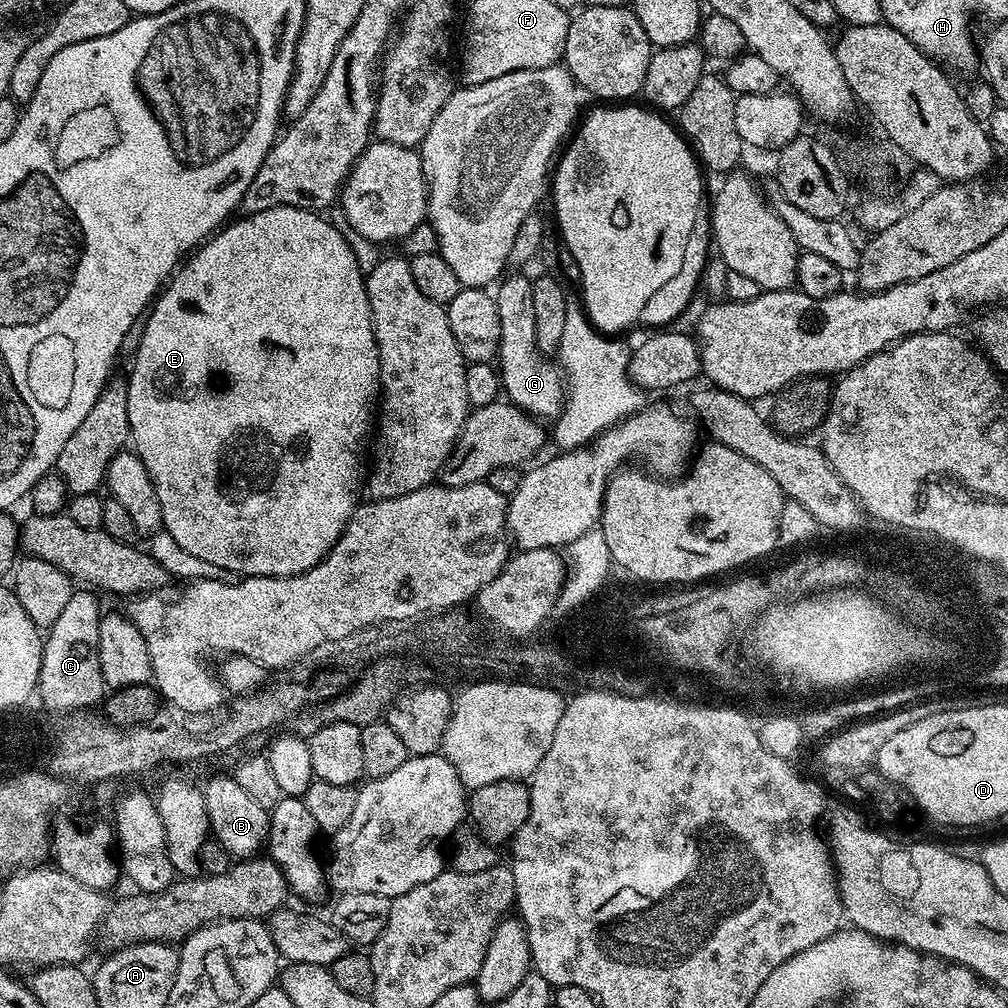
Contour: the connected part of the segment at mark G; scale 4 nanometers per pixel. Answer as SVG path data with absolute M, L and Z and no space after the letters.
M505 275L495 289L502 338L498 353L498 371L503 395L517 408L537 418L555 418L564 409L566 381L561 369L547 355L536 349L534 334L534 294L532 280L524 276Z

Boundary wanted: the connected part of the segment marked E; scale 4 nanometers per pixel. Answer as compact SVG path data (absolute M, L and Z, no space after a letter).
M278 206L270 210L262 210L253 216L241 215L240 220L233 219L231 222L225 223L215 235L205 240L181 263L171 279L167 281L163 291L155 297L154 303L143 321L143 324L145 323L144 333L140 336L140 345L137 343L134 348L134 359L130 364L132 373L127 373L126 376L128 381L128 413L132 427L130 440L133 445L136 443L134 451L146 466L146 470L150 474L150 482L154 482L154 494L158 494L158 506L162 506L163 531L169 532L190 554L202 558L202 562L210 562L210 566L222 566L222 570L240 578L249 576L297 576L313 568L338 542L338 538L344 532L344 527L348 525L354 514L356 505L361 503L360 490L362 494L362 489L366 484L366 457L370 452L370 433L374 428L374 405L380 396L378 342L374 338L370 304L367 301L365 273L362 270L360 272L360 264L356 261L356 252L348 245L347 238L330 221L323 220L320 216L323 215L316 210L295 208L294 206Z

